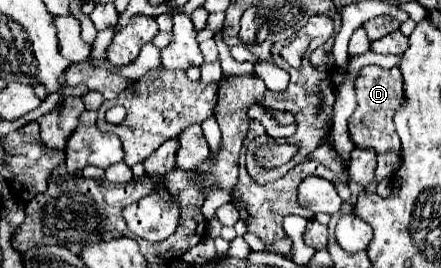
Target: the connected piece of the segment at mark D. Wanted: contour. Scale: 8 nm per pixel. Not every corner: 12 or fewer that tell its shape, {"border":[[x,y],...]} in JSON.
{"border":[[400,69],[358,71],[348,133],[356,147],[400,149],[392,117]]}

